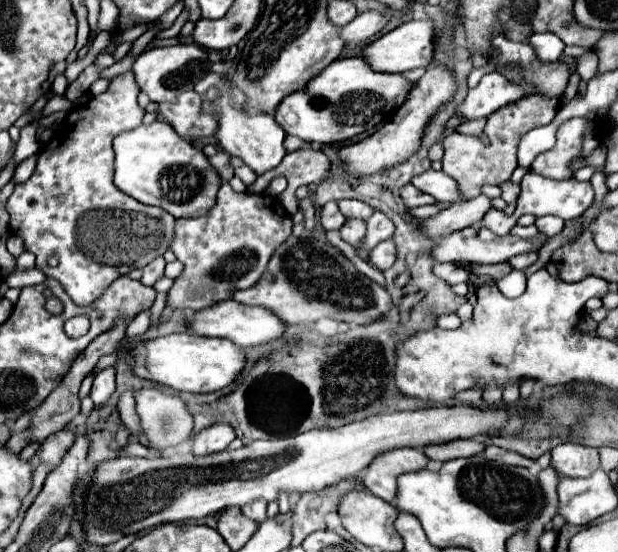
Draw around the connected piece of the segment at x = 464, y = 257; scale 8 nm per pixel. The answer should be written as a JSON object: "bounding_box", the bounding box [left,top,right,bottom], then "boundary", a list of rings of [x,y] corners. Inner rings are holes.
{"bounding_box":[431,225,549,263],"boundary":[[[479,225],[473,227],[465,227],[461,231],[455,231],[447,237],[443,237],[433,249],[431,249],[431,257],[435,261],[451,261],[451,263],[501,263],[501,261],[509,261],[515,255],[521,253],[531,253],[531,251],[539,251],[541,245],[549,239],[549,235],[539,233],[535,239],[519,239],[513,235],[505,235],[499,237],[489,229],[483,229]]]}

